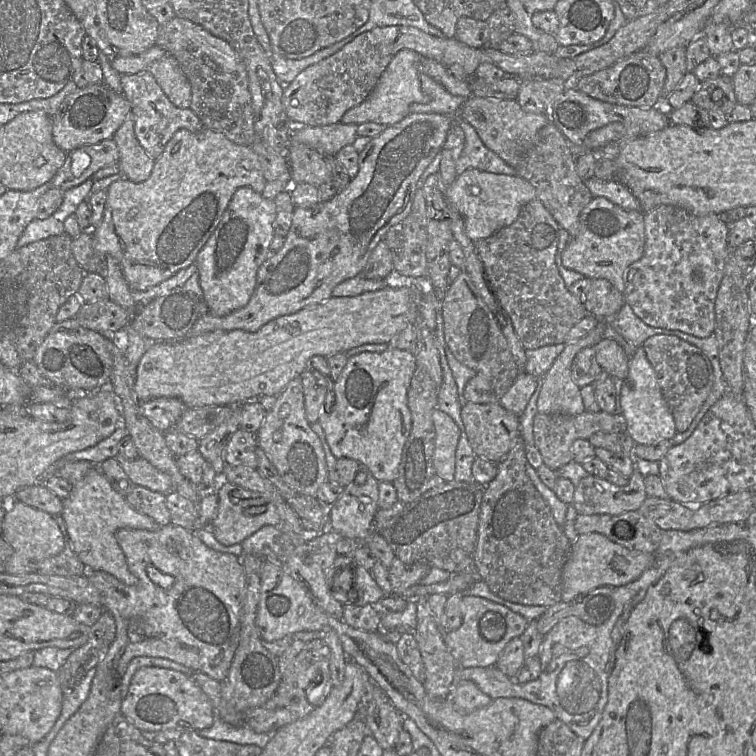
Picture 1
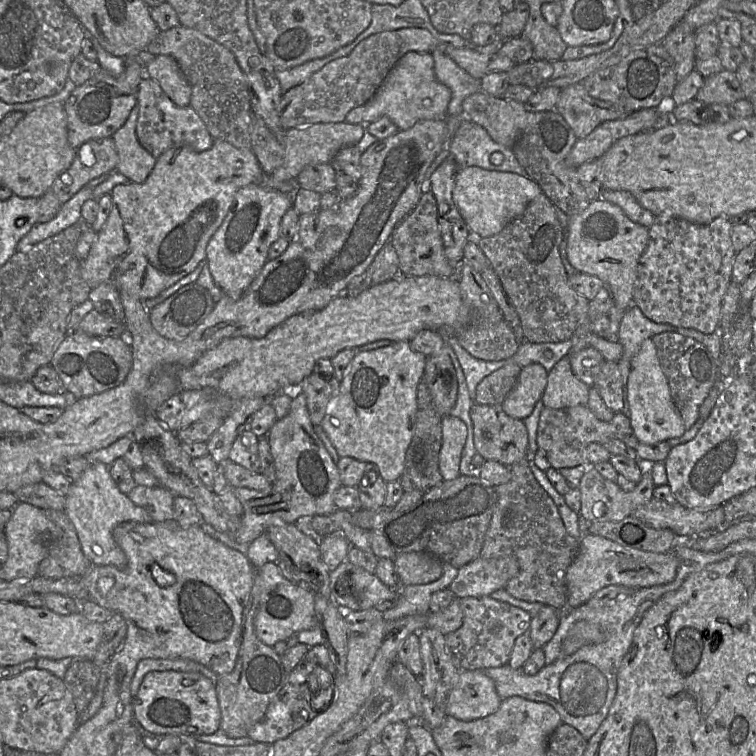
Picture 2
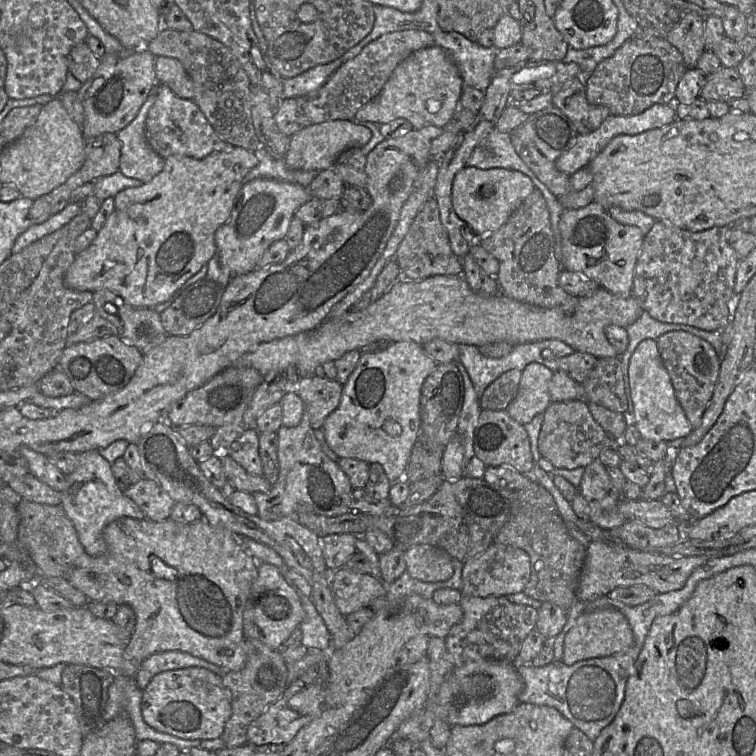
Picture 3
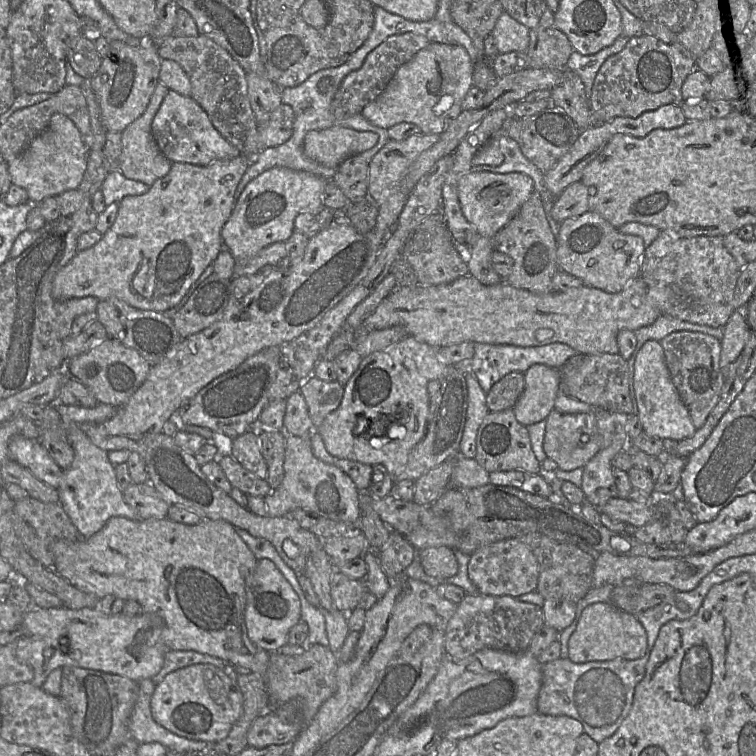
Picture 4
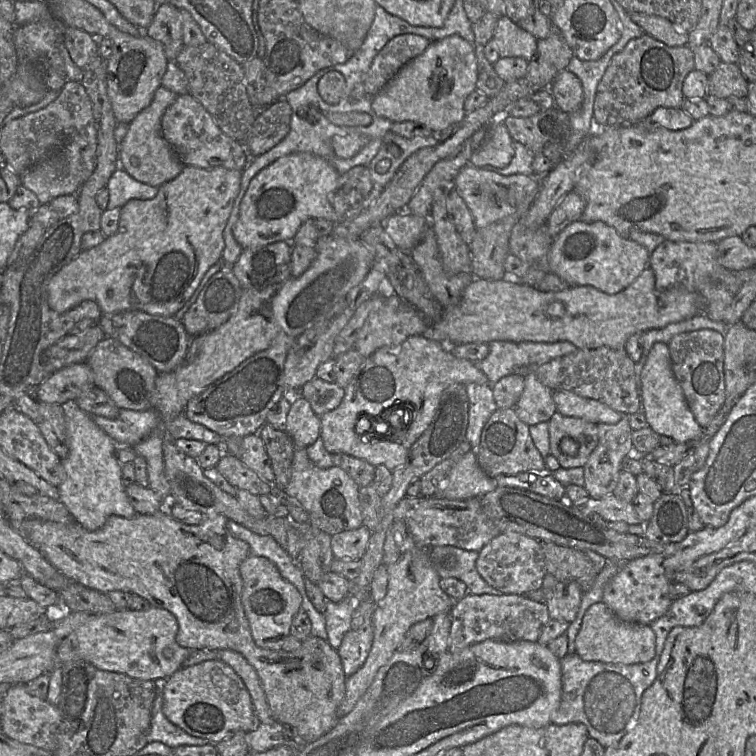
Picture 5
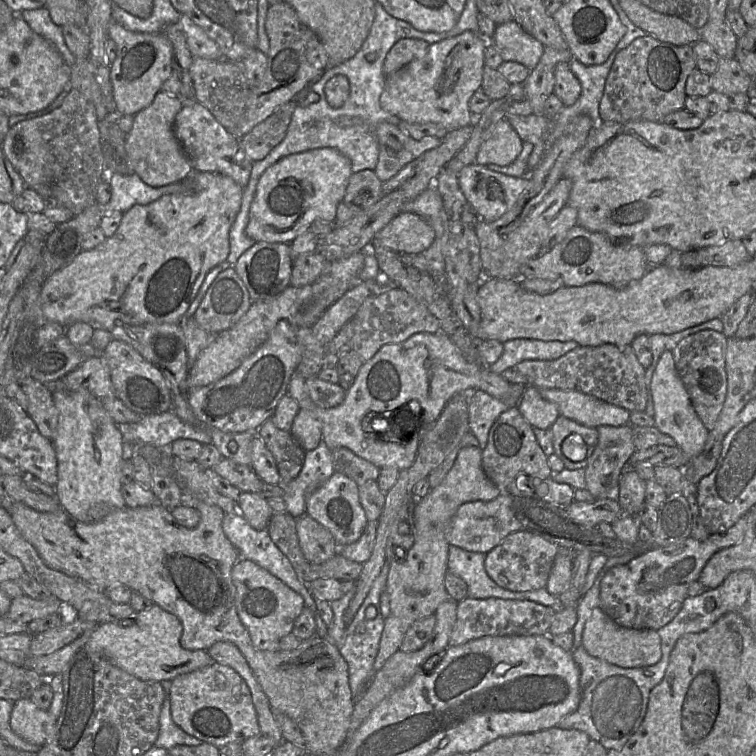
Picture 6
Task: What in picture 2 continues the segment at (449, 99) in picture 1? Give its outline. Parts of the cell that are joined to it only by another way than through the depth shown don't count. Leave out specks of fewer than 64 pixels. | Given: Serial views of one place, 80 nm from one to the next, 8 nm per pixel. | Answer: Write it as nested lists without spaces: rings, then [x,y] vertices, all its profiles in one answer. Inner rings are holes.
[[[435,49],[432,51],[432,55],[437,79],[451,90],[451,100],[446,117],[459,115],[463,112],[463,100],[467,96],[481,90],[481,81],[459,67],[442,50]]]

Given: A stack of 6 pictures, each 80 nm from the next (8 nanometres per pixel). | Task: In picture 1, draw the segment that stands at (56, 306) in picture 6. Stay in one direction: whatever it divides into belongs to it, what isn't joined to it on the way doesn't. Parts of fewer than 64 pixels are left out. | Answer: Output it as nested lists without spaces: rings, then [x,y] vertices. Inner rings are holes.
[[[204,127],[199,132],[191,132],[187,129],[180,129],[168,141],[161,156],[158,159],[155,159],[153,170],[147,180],[143,182],[133,182],[124,177],[122,179],[114,181],[109,185],[106,190],[108,196],[101,225],[93,232],[94,251],[98,255],[104,257],[106,255],[111,255],[120,262],[123,274],[131,290],[147,290],[195,262],[199,251],[204,247],[218,226],[231,198],[240,187],[248,186],[254,191],[262,193],[266,186],[266,183],[267,180],[263,175],[260,159],[251,147],[236,144],[233,141],[229,140],[224,134],[206,127]]]

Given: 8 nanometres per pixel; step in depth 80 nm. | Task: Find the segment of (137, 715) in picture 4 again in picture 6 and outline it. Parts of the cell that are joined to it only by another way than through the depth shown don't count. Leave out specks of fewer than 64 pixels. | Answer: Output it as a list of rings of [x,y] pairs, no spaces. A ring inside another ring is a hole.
[[[166,695],[160,717],[160,731],[155,745],[169,750],[176,745],[199,745],[202,741],[178,726],[171,716],[170,698]]]

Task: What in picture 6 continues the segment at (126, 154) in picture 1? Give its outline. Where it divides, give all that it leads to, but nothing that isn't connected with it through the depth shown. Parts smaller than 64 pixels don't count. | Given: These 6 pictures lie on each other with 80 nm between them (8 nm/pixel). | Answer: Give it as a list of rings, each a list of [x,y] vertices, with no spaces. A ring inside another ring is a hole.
[[[160,90],[149,106],[134,115],[132,128],[126,135],[125,151],[133,174],[149,186],[183,183],[193,171],[192,164],[173,131],[175,116],[182,106],[183,99],[179,96]]]

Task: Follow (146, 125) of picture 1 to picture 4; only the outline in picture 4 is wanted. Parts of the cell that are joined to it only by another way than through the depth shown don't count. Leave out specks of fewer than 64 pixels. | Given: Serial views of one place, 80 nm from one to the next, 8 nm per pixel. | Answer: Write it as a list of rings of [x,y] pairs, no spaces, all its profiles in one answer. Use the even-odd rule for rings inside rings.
[[[169,90],[155,114],[151,132],[160,151],[171,162],[208,165],[241,154],[214,127],[206,111],[191,97]]]

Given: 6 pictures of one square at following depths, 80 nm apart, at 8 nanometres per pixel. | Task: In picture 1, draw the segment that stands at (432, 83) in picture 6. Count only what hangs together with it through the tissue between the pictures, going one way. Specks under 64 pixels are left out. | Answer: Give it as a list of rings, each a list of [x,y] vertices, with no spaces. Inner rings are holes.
[[[409,49],[398,51],[368,97],[359,105],[349,109],[340,122],[345,124],[376,122],[385,126],[393,125],[411,113],[409,111],[411,104],[429,102],[430,97],[422,90],[420,80],[422,59],[423,56],[416,51]]]

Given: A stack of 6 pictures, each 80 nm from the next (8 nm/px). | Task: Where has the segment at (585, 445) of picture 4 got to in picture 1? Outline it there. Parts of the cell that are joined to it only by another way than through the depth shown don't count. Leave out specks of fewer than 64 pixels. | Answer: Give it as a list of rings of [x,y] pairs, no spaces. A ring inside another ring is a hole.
[[[584,411],[579,415],[543,414],[538,412],[534,418],[533,425],[535,446],[542,456],[543,463],[553,470],[558,470],[562,466],[574,461],[572,445],[576,440],[588,440],[590,436],[597,432],[613,433],[619,437],[628,432],[627,429],[627,420],[622,414],[602,411],[598,413]]]

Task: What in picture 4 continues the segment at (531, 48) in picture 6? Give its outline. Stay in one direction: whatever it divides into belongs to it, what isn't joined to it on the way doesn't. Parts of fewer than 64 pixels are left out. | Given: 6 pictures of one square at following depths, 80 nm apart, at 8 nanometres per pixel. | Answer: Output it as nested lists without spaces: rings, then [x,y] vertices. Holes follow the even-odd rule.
[[[503,11],[492,31],[499,54],[512,51],[527,52],[530,29]]]

